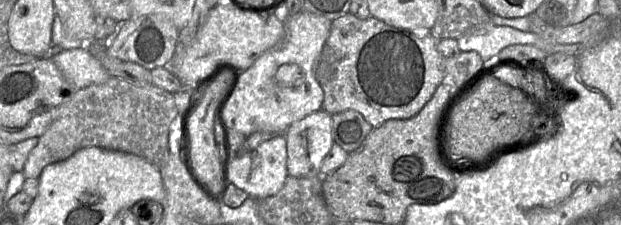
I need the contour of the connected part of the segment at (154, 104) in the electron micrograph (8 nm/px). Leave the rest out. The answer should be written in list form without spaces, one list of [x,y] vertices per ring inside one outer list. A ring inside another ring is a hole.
[[[110,77],[103,83],[77,89],[65,98],[54,112],[52,123],[30,151],[22,172],[26,178],[38,179],[47,165],[66,160],[78,150],[90,146],[131,153],[157,167],[169,154],[169,126],[177,116],[174,94],[155,85],[140,86],[124,79]]]

